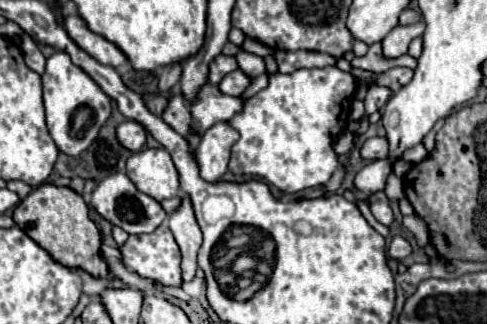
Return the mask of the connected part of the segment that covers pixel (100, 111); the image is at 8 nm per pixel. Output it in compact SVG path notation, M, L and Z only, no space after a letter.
M54 51L46 59L46 69L42 73L42 91L44 91L44 109L46 109L46 125L48 131L58 145L58 149L66 155L80 155L92 139L96 139L100 127L110 117L112 101L100 89L100 85L78 65L74 65L64 51Z

